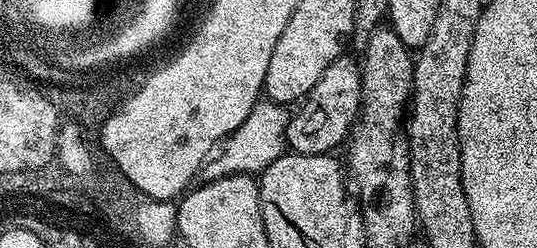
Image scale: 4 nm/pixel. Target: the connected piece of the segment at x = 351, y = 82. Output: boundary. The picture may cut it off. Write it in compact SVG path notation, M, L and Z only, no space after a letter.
M344 55L329 63L329 67L325 67L325 75L317 79L313 91L309 91L294 110L287 125L286 144L294 152L305 155L330 154L338 145L340 148L350 134L351 126L355 124L361 105L360 80L361 65L356 58L354 61L350 55Z

